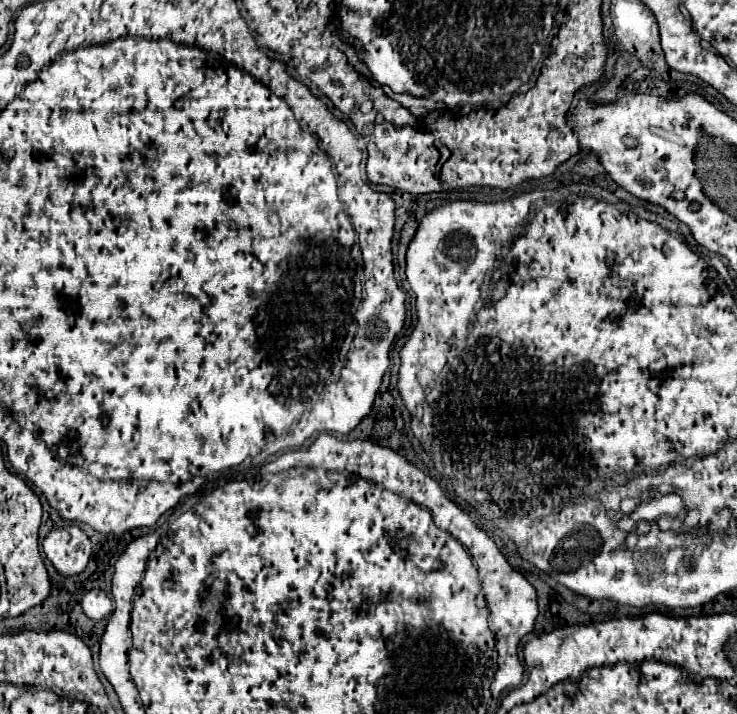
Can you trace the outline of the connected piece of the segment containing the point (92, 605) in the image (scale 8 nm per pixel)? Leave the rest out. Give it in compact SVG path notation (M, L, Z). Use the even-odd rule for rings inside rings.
M92 589L90 593L86 593L86 595L82 597L82 609L84 609L84 613L86 613L90 619L100 621L100 619L104 619L104 617L108 617L108 615L112 613L114 605L112 605L112 601L106 597L106 593L102 593L102 591L98 591L98 589Z

